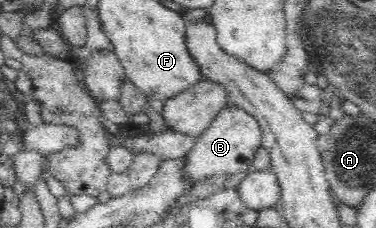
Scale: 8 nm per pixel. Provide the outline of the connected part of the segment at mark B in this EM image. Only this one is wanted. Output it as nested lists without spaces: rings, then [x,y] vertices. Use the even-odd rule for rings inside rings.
[[[226,102],[213,124],[203,131],[195,143],[193,152],[185,158],[189,158],[186,164],[186,174],[194,180],[206,179],[211,174],[230,172],[235,175],[238,172],[252,169],[253,158],[259,147],[262,146],[262,128],[253,112],[249,112],[242,105]]]

